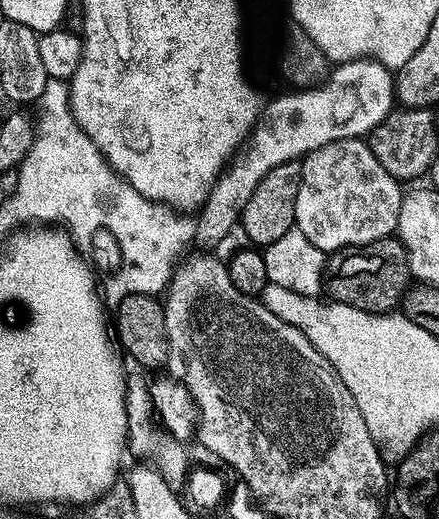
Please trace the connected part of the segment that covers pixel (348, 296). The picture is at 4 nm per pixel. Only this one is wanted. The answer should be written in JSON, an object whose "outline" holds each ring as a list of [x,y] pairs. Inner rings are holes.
{"outline":[[[396,236],[384,237],[364,247],[338,249],[325,263],[323,289],[328,300],[359,307],[368,313],[388,313],[396,310],[410,285],[409,252]]]}

